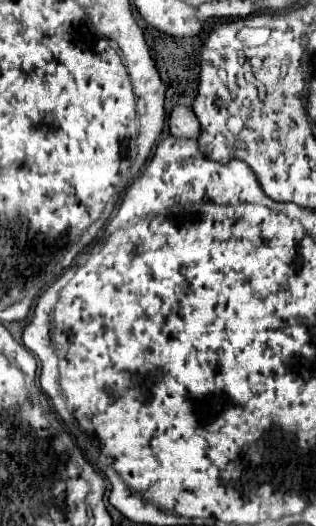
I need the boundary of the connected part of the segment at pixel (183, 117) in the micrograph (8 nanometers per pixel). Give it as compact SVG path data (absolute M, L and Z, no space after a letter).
M173 106L171 114L169 114L169 130L173 136L179 138L197 138L199 136L199 122L193 114L191 108L187 106Z

